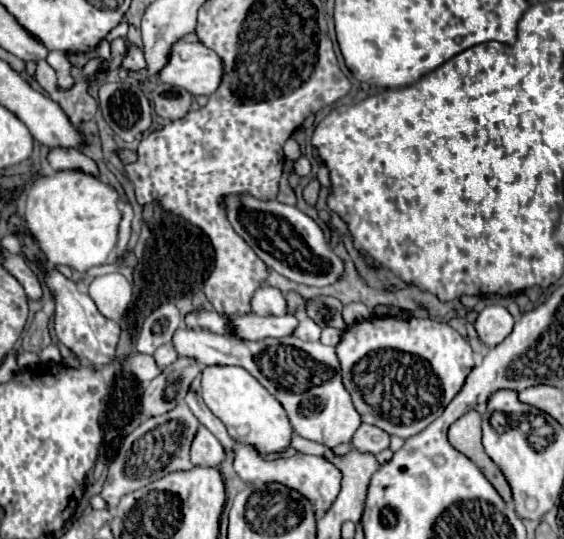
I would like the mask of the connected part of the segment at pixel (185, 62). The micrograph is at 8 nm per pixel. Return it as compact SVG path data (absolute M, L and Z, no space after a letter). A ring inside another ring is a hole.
M176 42L168 66L160 70L160 82L180 86L190 94L210 96L222 78L222 60L200 42Z

